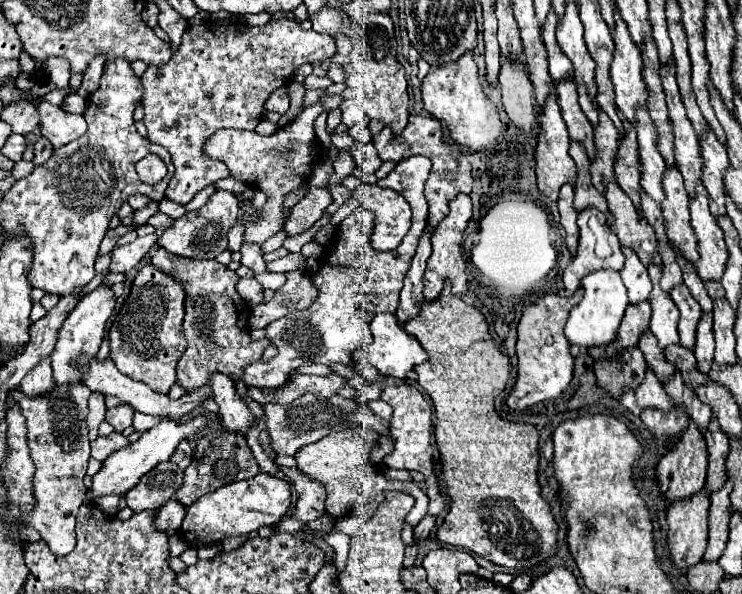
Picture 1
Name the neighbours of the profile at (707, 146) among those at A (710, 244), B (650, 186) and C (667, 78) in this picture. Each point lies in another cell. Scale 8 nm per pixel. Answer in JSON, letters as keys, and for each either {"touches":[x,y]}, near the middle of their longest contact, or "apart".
{"A":{"touches":[708,199]},"B":"apart","C":{"touches":[701,159]}}

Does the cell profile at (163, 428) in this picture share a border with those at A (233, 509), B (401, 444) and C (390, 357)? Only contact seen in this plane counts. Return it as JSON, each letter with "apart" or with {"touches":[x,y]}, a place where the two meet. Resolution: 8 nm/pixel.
{"A":"apart","B":"apart","C":"apart"}

